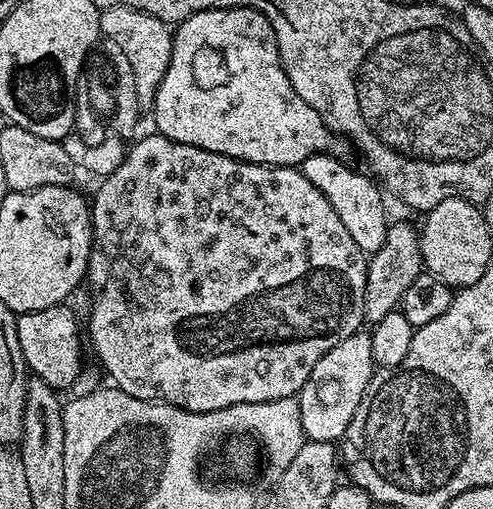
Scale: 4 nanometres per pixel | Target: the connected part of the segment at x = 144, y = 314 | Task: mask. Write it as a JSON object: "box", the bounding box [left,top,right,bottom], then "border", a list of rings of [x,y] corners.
{"box":[85,132,368,414],"border":[[[158,132],[150,133],[145,135],[132,150],[130,147],[124,153],[121,164],[117,164],[114,172],[108,174],[106,178],[98,183],[99,187],[95,190],[95,199],[92,197],[89,202],[91,207],[92,244],[85,286],[86,289],[91,289],[91,315],[88,316],[87,322],[85,318],[85,330],[89,335],[90,347],[92,344],[95,348],[96,356],[99,357],[100,364],[103,365],[104,372],[115,381],[112,382],[114,389],[125,392],[129,396],[137,396],[137,400],[167,402],[170,406],[176,406],[194,414],[213,412],[221,408],[236,406],[242,402],[268,402],[269,400],[296,397],[299,389],[305,384],[305,380],[309,380],[309,372],[313,372],[313,368],[317,368],[317,360],[321,360],[321,356],[325,356],[325,352],[329,352],[329,348],[337,348],[337,344],[341,344],[341,340],[345,340],[345,336],[353,336],[360,333],[362,326],[359,325],[364,325],[365,322],[363,309],[365,308],[365,280],[367,279],[368,255],[357,248],[357,244],[353,241],[353,236],[349,236],[349,231],[345,229],[345,224],[341,224],[341,219],[337,217],[337,212],[333,212],[333,204],[329,204],[325,192],[321,192],[321,188],[309,184],[309,180],[304,176],[302,169],[293,166],[258,166],[252,162],[239,162],[235,158],[221,156],[217,152],[205,152],[201,148],[193,148],[193,144],[177,144]]]}

